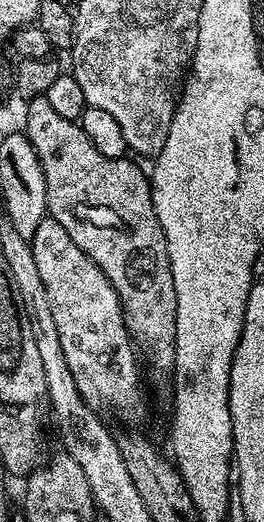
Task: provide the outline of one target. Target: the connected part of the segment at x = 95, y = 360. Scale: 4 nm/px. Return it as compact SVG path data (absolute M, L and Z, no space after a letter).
M45 217L43 224L35 228L31 245L43 288L47 288L51 316L55 316L59 328L63 357L83 400L102 415L114 414L121 424L143 421L149 410L145 386L141 383L143 366L125 327L125 313L111 280L67 236L59 220Z

